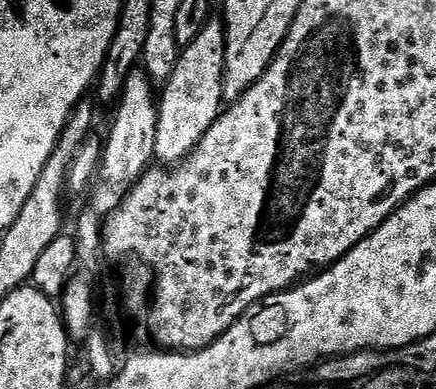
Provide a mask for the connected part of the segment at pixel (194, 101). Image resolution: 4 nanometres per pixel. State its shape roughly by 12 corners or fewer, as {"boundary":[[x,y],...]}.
{"boundary":[[211,17],[158,100],[155,159],[193,153],[224,110],[227,28]]}

